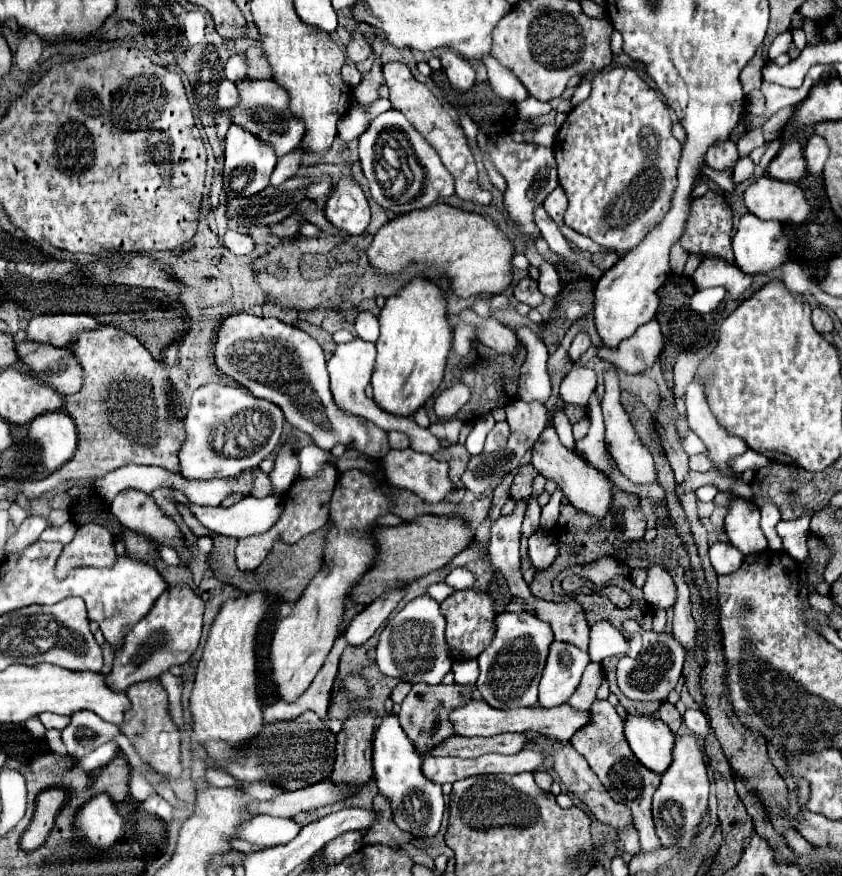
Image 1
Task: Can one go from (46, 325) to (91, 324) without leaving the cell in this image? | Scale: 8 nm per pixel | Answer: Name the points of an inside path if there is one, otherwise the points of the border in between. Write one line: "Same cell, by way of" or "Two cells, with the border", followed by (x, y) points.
Same cell, by way of (69, 324)

